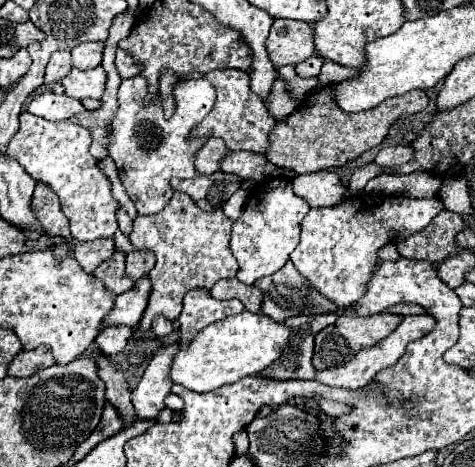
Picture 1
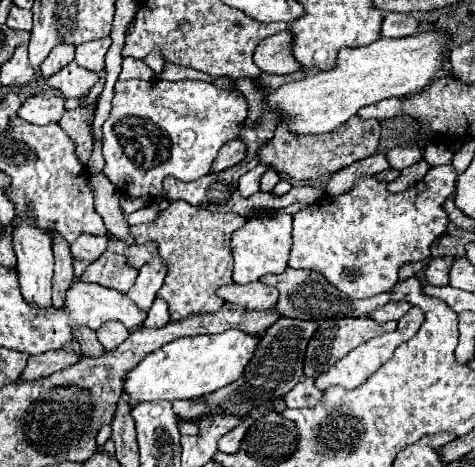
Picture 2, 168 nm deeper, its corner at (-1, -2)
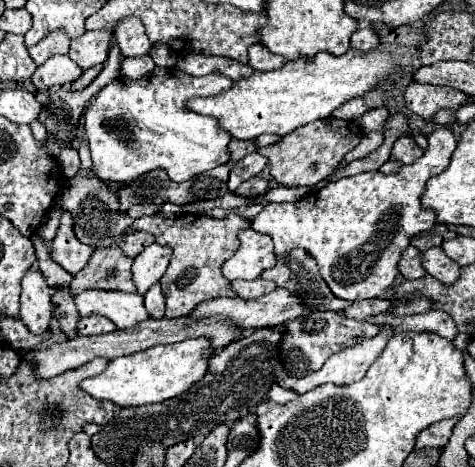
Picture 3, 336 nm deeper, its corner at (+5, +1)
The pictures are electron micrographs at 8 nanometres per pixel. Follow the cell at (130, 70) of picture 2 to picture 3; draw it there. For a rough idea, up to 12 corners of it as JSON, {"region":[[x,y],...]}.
{"region":[[150,56],[127,57],[121,77],[134,80],[146,76],[155,64]]}

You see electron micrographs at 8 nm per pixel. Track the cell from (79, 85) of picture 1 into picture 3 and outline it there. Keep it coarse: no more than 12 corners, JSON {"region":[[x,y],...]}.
{"region":[[50,56],[32,74],[38,90],[68,86],[82,68],[68,56]]}

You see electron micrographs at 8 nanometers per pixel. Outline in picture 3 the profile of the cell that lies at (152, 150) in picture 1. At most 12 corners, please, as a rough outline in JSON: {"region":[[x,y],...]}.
{"region":[[154,68],[84,112],[96,176],[186,182],[230,140],[184,104],[232,80]]}

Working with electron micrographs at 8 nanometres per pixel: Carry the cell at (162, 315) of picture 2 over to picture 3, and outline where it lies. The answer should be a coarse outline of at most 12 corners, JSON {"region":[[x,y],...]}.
{"region":[[160,284],[144,294],[146,310],[154,318],[164,316],[164,294]]}

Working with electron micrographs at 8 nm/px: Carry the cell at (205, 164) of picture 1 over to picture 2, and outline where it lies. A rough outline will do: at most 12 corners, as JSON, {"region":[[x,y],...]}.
{"region":[[240,139],[226,141],[220,147],[214,173],[240,163],[246,145]]}

